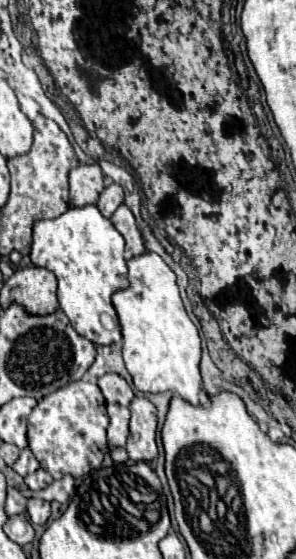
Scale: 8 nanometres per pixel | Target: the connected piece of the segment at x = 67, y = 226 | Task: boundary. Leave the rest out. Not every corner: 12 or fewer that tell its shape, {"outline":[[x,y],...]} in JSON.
{"outline":[[96,206],[32,226],[30,260],[94,344],[122,340],[124,240]]}

